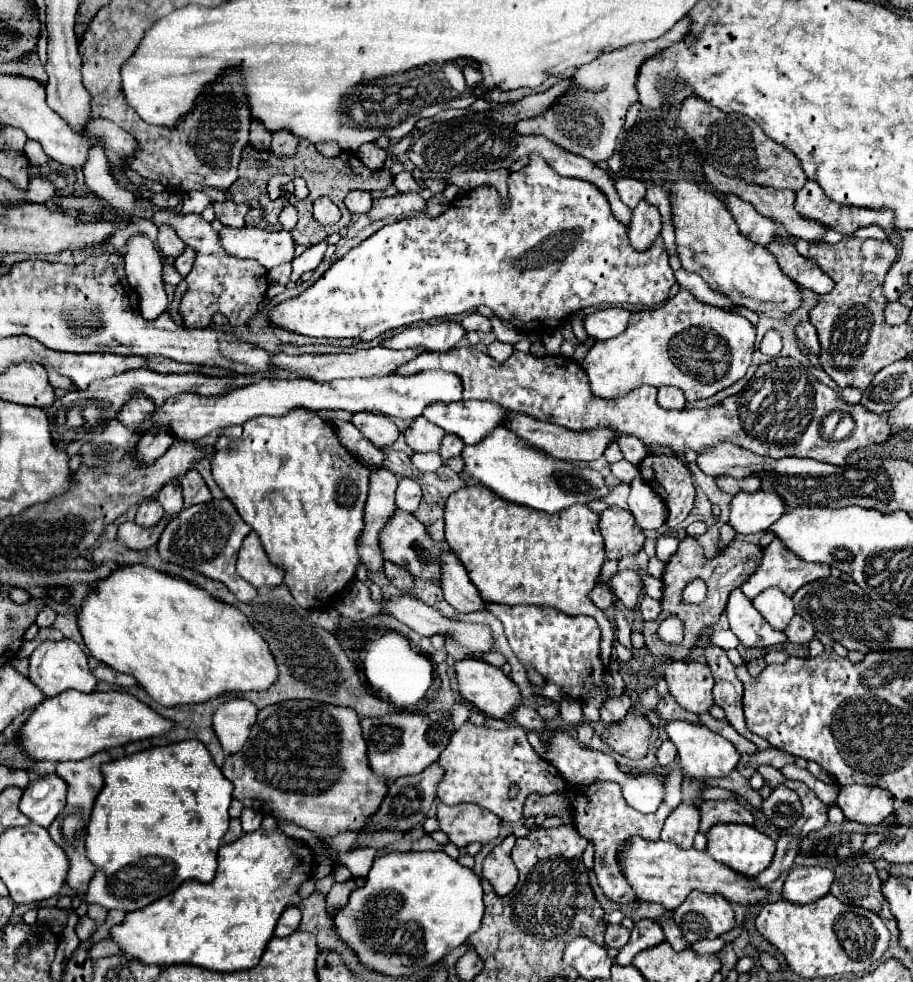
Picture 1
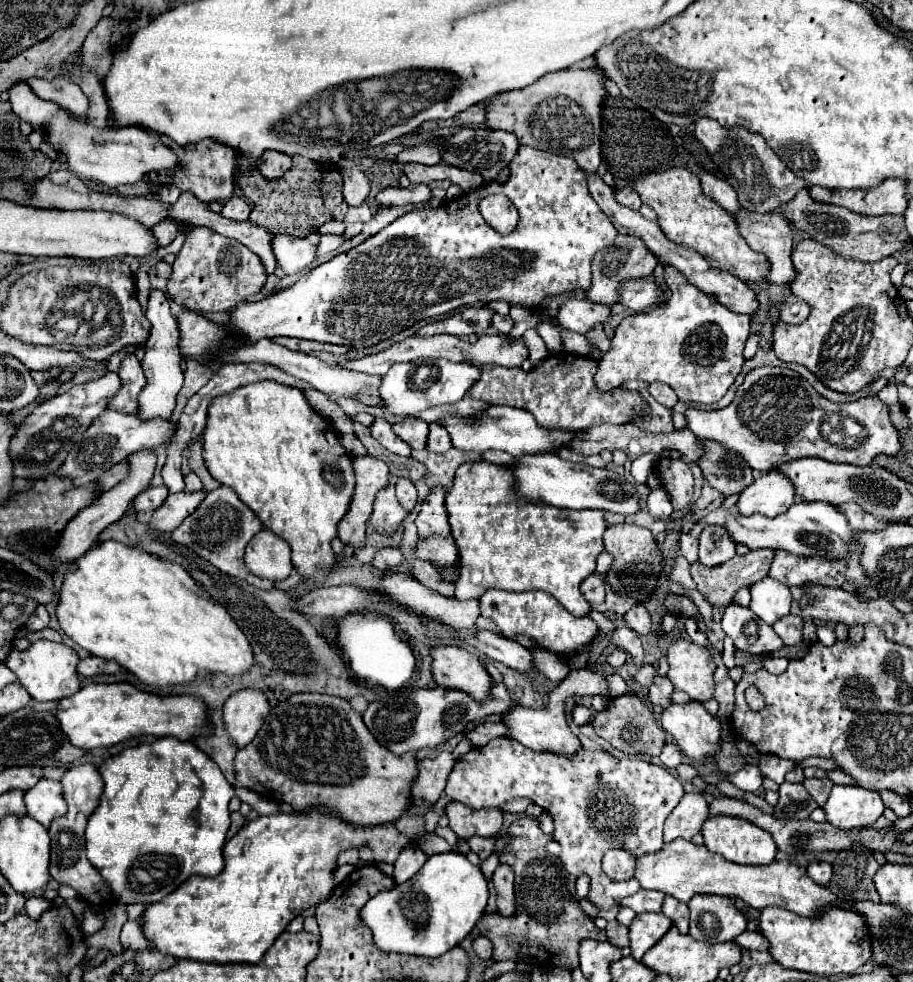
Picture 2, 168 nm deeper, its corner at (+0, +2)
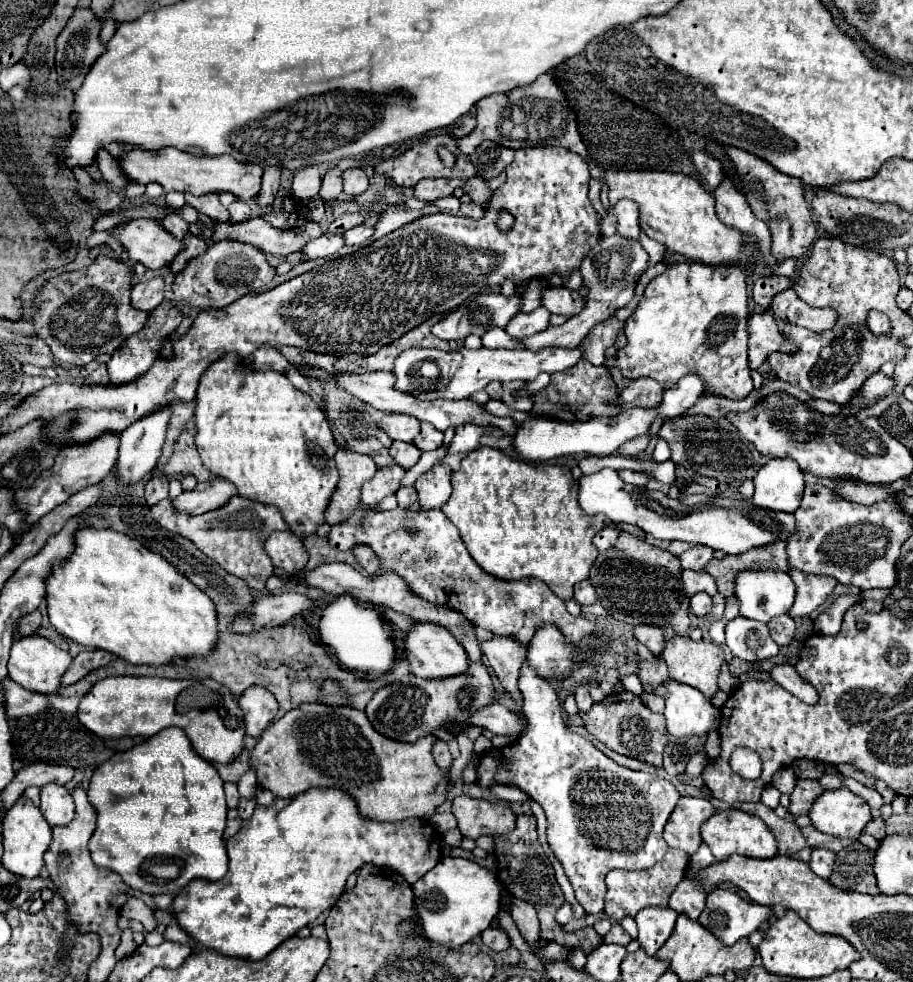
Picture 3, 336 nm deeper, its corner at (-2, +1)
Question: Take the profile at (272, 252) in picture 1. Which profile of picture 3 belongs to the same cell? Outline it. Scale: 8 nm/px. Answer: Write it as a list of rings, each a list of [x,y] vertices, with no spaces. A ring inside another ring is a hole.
[[[322,234],[320,238],[316,240],[310,240],[302,250],[300,250],[300,256],[308,262],[308,260],[318,260],[318,258],[328,258],[332,254],[336,254],[340,248],[344,246],[344,240],[342,240],[342,234]]]

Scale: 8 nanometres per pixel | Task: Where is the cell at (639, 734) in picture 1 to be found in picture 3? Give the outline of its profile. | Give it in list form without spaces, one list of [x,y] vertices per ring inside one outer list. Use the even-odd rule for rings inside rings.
[[[630,692],[610,694],[602,702],[596,702],[590,712],[580,712],[586,722],[586,730],[606,744],[610,750],[650,762],[652,766],[662,766],[662,750],[666,746],[666,724],[662,714],[650,712],[642,700]]]

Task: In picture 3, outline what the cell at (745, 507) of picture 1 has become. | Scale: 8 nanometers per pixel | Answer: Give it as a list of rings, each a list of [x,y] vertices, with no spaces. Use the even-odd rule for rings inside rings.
[[[772,458],[754,476],[754,486],[756,486],[756,492],[752,496],[752,502],[756,506],[776,510],[776,512],[796,512],[796,508],[800,506],[800,500],[802,500],[802,492],[804,492],[804,474],[794,460]]]

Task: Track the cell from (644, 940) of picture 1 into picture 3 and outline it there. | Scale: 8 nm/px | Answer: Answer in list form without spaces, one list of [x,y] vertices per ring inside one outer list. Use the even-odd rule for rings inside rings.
[[[650,906],[636,916],[638,934],[672,934],[678,914],[672,908]]]

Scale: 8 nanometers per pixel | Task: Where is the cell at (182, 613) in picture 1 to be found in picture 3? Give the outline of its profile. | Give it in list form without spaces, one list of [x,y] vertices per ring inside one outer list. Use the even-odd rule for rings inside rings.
[[[80,528],[76,532],[76,552],[48,576],[46,602],[48,618],[60,636],[86,648],[106,650],[134,666],[164,666],[178,658],[210,656],[220,642],[218,616],[212,600],[160,554],[114,530]]]

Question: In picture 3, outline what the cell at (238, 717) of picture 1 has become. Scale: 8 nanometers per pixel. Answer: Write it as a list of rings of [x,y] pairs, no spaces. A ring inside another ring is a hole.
[[[262,686],[246,688],[244,694],[238,698],[238,704],[244,712],[244,724],[246,724],[246,736],[260,736],[276,718],[278,702],[274,694],[270,694]]]

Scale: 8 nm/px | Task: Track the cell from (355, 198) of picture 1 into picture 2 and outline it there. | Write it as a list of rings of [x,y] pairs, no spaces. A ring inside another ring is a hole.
[[[340,159],[338,169],[344,179],[344,201],[352,207],[362,205],[370,193],[370,181],[366,173],[360,169],[358,163],[350,159]]]

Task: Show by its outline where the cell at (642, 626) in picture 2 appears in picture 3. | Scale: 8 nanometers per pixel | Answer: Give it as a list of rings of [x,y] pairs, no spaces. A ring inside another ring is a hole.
[[[638,624],[634,626],[634,636],[638,638],[638,642],[642,642],[654,656],[662,654],[664,648],[664,640],[662,640],[662,630],[660,628],[652,628],[648,624]]]

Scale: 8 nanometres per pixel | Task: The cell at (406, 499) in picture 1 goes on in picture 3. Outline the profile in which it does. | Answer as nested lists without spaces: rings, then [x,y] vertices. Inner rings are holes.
[[[404,486],[404,488],[400,488],[400,490],[396,492],[396,500],[398,500],[398,504],[400,504],[402,508],[410,508],[410,506],[418,500],[416,488],[414,488],[414,486]]]

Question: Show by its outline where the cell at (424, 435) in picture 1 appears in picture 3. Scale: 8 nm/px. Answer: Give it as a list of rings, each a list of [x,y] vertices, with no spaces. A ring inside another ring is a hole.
[[[388,414],[378,424],[392,440],[402,442],[414,442],[414,438],[420,434],[420,422],[412,416],[404,414]]]

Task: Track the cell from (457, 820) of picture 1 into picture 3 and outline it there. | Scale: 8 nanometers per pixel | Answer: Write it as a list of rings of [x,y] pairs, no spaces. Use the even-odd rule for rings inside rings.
[[[456,796],[452,802],[452,814],[458,820],[458,830],[464,838],[480,838],[484,834],[498,836],[508,834],[514,828],[514,812],[490,800],[476,800],[470,796]]]

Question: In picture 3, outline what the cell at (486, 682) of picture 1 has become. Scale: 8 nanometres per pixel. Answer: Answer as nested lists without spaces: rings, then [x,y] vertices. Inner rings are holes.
[[[416,622],[416,626],[404,638],[404,648],[410,660],[410,670],[418,678],[444,680],[444,678],[452,678],[468,672],[468,666],[470,666],[470,660],[462,644],[458,644],[456,638],[446,628],[434,622]]]

